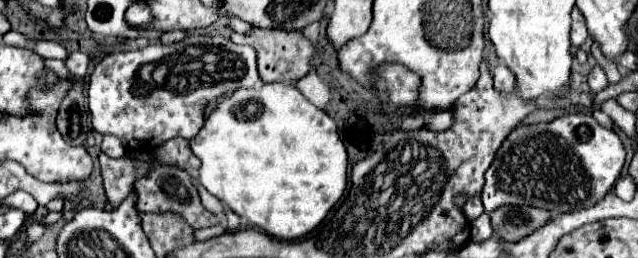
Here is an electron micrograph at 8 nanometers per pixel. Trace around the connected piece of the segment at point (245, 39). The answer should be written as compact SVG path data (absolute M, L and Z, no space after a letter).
M251 27L247 33L232 32L231 41L237 45L251 45L257 51L257 63L259 63L259 75L263 83L295 83L301 77L305 77L311 71L311 57L315 55L315 47L309 39L301 35L301 31L279 31L279 29L261 29Z

